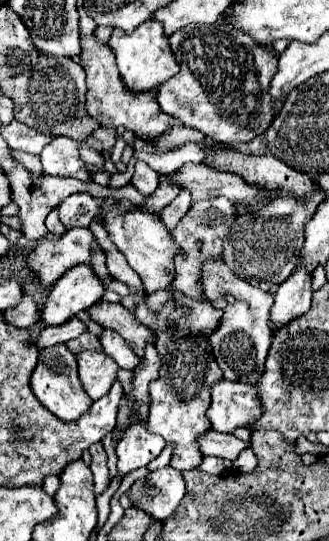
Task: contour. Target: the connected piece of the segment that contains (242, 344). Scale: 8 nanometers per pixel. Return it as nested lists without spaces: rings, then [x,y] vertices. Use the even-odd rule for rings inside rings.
[[[205,262],[205,296],[211,300],[215,294],[231,294],[235,298],[233,304],[219,304],[223,308],[223,320],[219,328],[209,336],[213,354],[223,374],[231,382],[249,382],[257,384],[261,378],[261,370],[265,370],[265,358],[271,346],[271,328],[269,328],[269,312],[273,306],[273,294],[251,286],[249,282],[237,278],[225,262]]]

